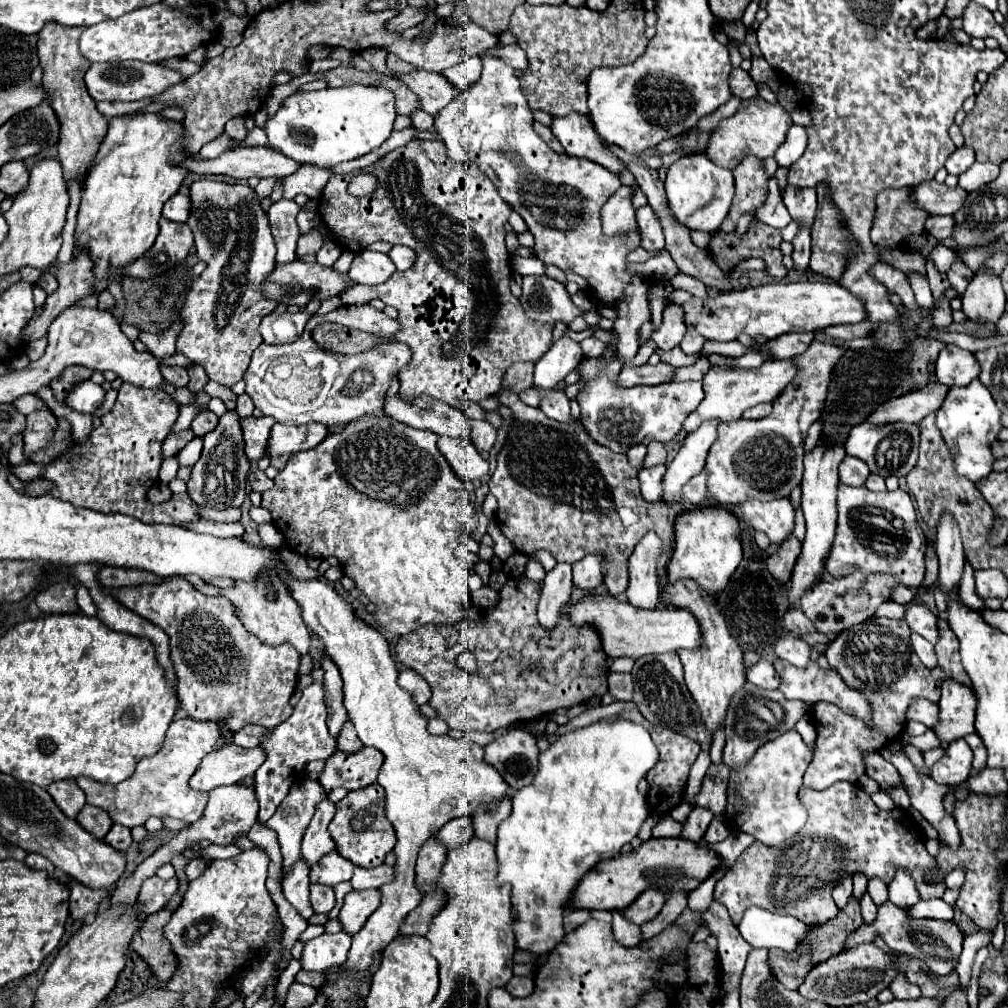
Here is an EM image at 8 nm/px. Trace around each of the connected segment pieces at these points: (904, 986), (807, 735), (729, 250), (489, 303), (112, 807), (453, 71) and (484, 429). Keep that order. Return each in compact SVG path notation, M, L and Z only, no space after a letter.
M900 973L893 979L889 989L893 991L895 998L898 1000L915 1000L922 995L919 986L911 984L904 973Z
M803 715L803 717L799 719L799 723L795 725L795 729L803 735L803 741L807 741L807 745L813 749L813 745L815 745L815 737L817 737L817 731L815 731L815 723L813 723L813 719L811 719L809 715Z
M753 219L753 223L749 225L749 229L743 233L743 235L737 235L735 231L731 233L725 233L725 231L715 231L711 235L711 241L709 241L709 255L711 259L721 267L723 273L731 273L743 259L749 259L749 257L759 257L765 261L765 271L775 277L775 279L783 279L787 275L787 269L783 267L781 259L783 259L783 253L779 249L779 243L781 243L781 231L779 229L773 229L769 227L767 223L761 223L757 219Z
M413 139L403 147L387 153L381 161L363 169L377 179L377 187L371 195L353 197L347 193L347 185L353 173L331 175L323 195L319 197L319 215L331 229L335 241L357 253L377 241L401 243L417 253L417 263L409 271L395 273L383 285L367 287L353 285L341 301L345 305L365 305L373 299L381 299L385 305L397 309L397 321L401 329L397 339L411 349L411 361L399 371L399 397L413 399L417 395L429 395L451 407L459 407L459 399L481 401L495 395L501 389L505 369L513 361L537 361L551 347L553 327L541 323L529 323L521 311L517 297L509 293L509 267L511 259L505 247L505 221L511 215L511 207L501 199L497 187L475 163L455 163L447 157L443 141L419 141Z
M181 717L169 725L161 751L155 753L153 757L141 759L133 771L133 775L129 779L125 779L123 783L117 783L117 785L105 783L103 785L103 783L87 779L87 777L79 777L75 781L85 791L89 805L105 809L115 823L121 823L125 827L145 825L145 821L149 817L159 817L159 819L175 817L175 819L183 819L187 823L195 823L203 817L209 795L205 791L191 789L189 779L201 765L203 757L207 753L217 751L225 743L227 741L219 735L219 727L215 723L197 723L189 717Z
M467 57L461 63L443 71L443 75L453 83L457 89L465 91L481 77L481 57Z
M469 419L469 435L479 451L489 451L495 443L495 427L487 421Z

